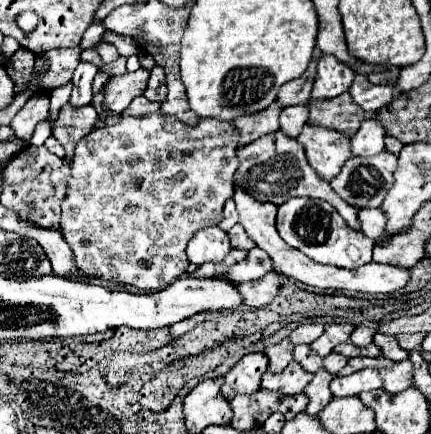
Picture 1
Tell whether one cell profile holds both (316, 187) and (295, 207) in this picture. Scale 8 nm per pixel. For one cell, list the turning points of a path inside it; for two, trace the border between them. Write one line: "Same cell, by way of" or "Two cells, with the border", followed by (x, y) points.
Two cells, with the border (278, 207), (293, 197), (325, 200), (337, 210), (337, 213), (340, 214), (352, 230), (361, 231)

